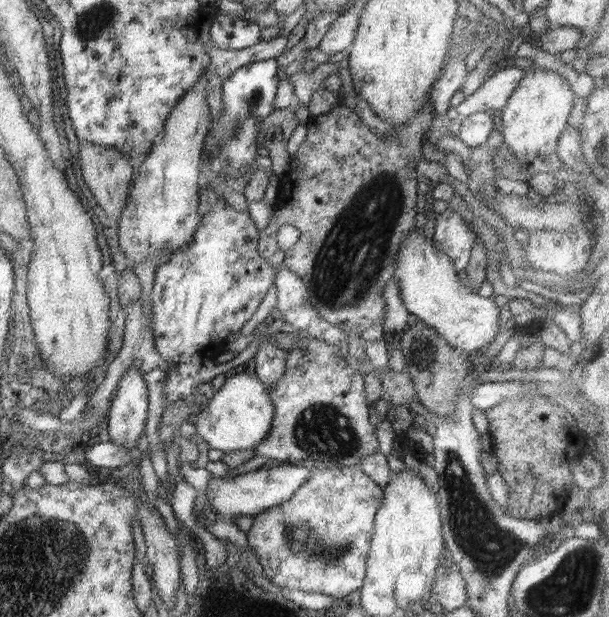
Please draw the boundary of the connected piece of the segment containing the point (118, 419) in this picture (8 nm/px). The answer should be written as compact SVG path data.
M131 365L119 379L119 383L115 385L116 391L111 399L110 412L107 416L110 441L124 445L128 449L139 447L137 441L139 441L140 435L144 434L147 420L148 390L141 374L143 375L143 373L139 373L139 370L135 371Z

